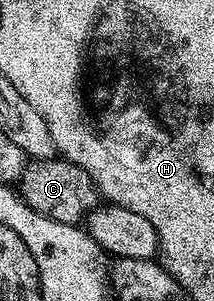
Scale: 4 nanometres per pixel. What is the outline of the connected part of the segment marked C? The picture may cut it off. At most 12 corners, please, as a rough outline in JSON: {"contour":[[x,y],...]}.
{"contour":[[62,157],[28,162],[17,191],[58,223],[101,203],[89,173]]}

